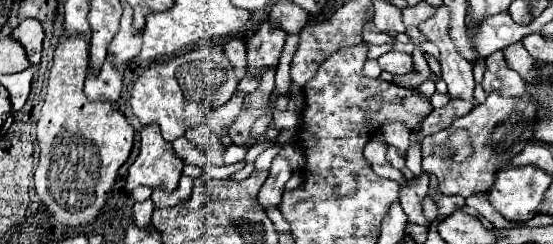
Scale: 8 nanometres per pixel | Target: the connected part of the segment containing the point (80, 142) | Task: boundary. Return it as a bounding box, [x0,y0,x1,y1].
[34,35,134,227]

